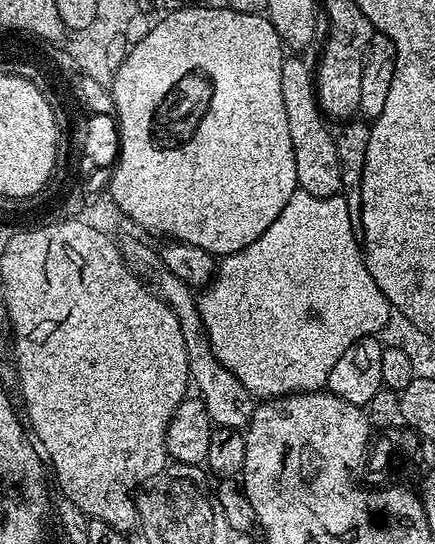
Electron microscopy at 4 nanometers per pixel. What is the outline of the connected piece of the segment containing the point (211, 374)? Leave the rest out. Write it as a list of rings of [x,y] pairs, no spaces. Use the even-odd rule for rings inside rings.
[[[134,237],[121,239],[120,246],[120,254],[128,269],[145,284],[157,290],[174,311],[179,321],[179,327],[182,328],[182,339],[186,344],[189,380],[195,390],[197,387],[199,391],[197,394],[206,407],[212,423],[219,428],[239,430],[245,428],[253,417],[256,399],[248,388],[243,387],[238,377],[232,371],[226,370],[226,367],[223,367],[222,363],[217,361],[217,357],[213,355],[205,335],[205,327],[202,323],[195,292],[181,278],[166,268],[161,261],[159,252],[154,247],[152,249]]]

